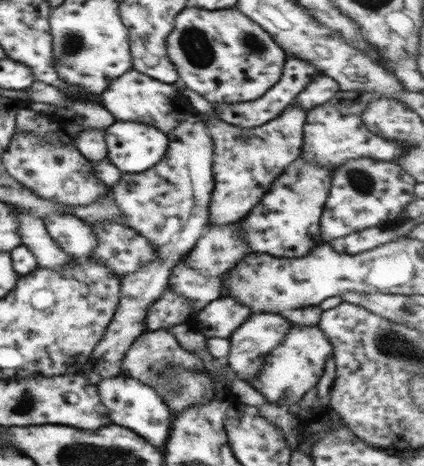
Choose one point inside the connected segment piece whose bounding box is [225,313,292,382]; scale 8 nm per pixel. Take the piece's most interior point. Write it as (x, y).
(262, 332)

